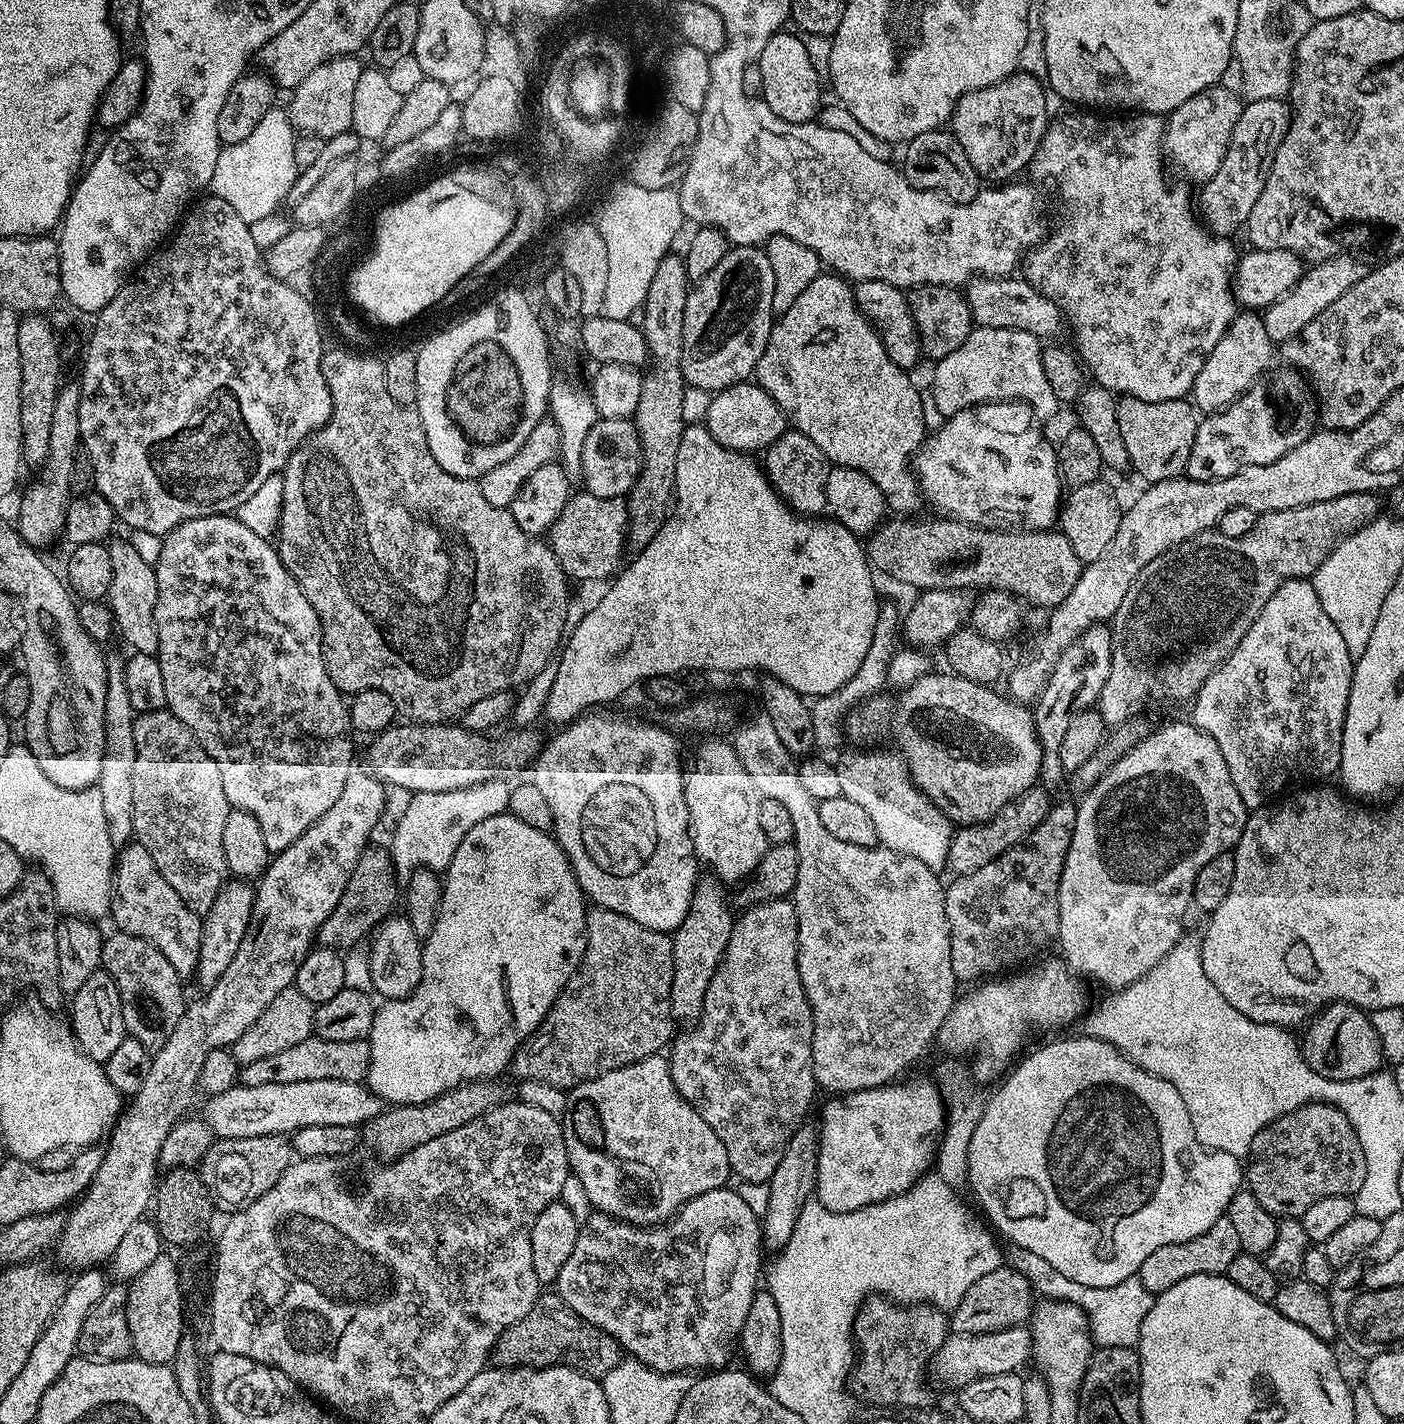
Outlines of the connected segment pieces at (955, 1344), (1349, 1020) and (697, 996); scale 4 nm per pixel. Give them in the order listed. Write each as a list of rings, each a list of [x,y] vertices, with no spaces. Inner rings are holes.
[[[1017,1326],[990,1334],[952,1334],[934,1357],[934,1372],[948,1388],[959,1390],[978,1378],[994,1378],[998,1374],[1019,1373],[1032,1355],[1032,1334],[1027,1327]]]
[[[1341,1000],[1337,1004],[1326,1004],[1312,1017],[1304,1030],[1304,1040],[1302,1036],[1299,1041],[1300,1051],[1304,1053],[1305,1062],[1315,1072],[1322,1074],[1322,1078],[1364,1078],[1381,1071],[1385,1063],[1380,1035],[1374,1030],[1371,1015],[1363,1008],[1355,1008]]]
[[[701,875],[697,879],[690,910],[675,932],[671,933],[674,954],[672,1015],[677,1021],[695,1022],[700,1019],[710,978],[714,978],[716,967],[724,957],[732,933],[734,911],[732,912],[731,906],[728,905],[728,896],[724,893],[725,885],[715,875],[707,875]]]

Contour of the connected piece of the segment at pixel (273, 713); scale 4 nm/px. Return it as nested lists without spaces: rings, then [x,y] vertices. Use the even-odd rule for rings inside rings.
[[[235,515],[199,516],[193,520],[182,520],[180,525],[163,537],[160,545],[160,556],[155,562],[158,578],[158,602],[154,606],[154,618],[158,630],[158,659],[162,666],[162,683],[166,686],[166,708],[176,715],[194,734],[197,742],[204,747],[206,754],[218,762],[218,770],[222,770],[222,790],[226,790],[226,798],[233,809],[249,812],[258,818],[262,826],[262,838],[266,841],[269,853],[284,852],[310,826],[322,818],[342,794],[346,786],[346,778],[354,771],[352,764],[352,736],[354,729],[350,722],[348,704],[345,693],[334,686],[324,661],[324,635],[320,629],[320,619],[310,606],[306,594],[302,594],[302,586],[290,574],[290,570],[282,562],[277,545],[267,536],[254,534],[247,526],[237,520]]]

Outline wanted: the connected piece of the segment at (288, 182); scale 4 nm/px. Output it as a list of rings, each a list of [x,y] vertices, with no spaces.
[[[273,106],[270,111],[254,126],[248,137],[242,142],[225,144],[218,154],[218,166],[210,185],[211,195],[222,198],[238,210],[238,214],[249,226],[258,218],[266,218],[277,211],[281,203],[287,201],[290,186],[294,186],[298,169],[294,162],[294,146],[297,131],[288,119],[283,107]]]

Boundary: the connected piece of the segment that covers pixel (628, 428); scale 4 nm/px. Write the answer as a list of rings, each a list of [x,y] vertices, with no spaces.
[[[597,419],[586,434],[586,443],[582,446],[582,466],[579,479],[584,480],[583,491],[598,498],[624,498],[634,486],[642,470],[642,446],[635,423],[627,420]]]

